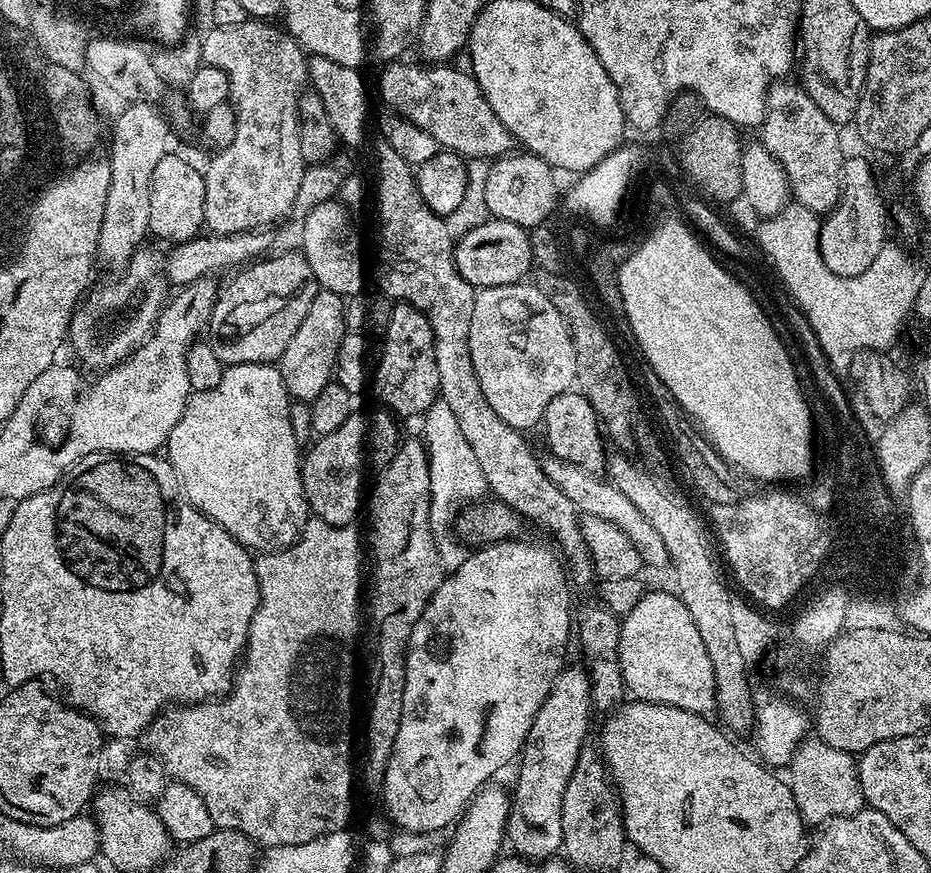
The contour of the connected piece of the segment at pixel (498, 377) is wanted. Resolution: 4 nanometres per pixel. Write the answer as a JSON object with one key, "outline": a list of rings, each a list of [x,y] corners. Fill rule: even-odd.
{"outline":[[[521,282],[482,288],[476,293],[474,314],[470,318],[470,358],[474,358],[474,374],[478,374],[478,386],[486,394],[486,402],[494,406],[498,418],[506,426],[529,430],[541,423],[546,406],[554,402],[558,394],[569,391],[576,384],[576,355],[572,333],[564,316],[558,314],[554,302],[535,283]]]}

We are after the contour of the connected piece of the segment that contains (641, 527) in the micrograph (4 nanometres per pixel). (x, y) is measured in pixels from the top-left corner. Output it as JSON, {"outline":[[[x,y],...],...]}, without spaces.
{"outline":[[[545,455],[542,463],[546,478],[550,478],[550,482],[558,486],[558,490],[562,490],[562,494],[566,494],[570,502],[574,502],[577,510],[585,516],[597,516],[606,518],[606,522],[614,522],[614,526],[618,526],[618,530],[622,530],[626,538],[634,542],[641,561],[647,567],[649,564],[652,568],[660,568],[663,564],[665,567],[669,563],[666,542],[662,542],[658,530],[654,530],[654,526],[650,526],[650,522],[646,520],[646,514],[642,514],[642,510],[638,510],[638,506],[634,506],[634,502],[630,502],[630,498],[626,498],[622,490],[618,490],[607,479],[590,472],[583,472],[578,466],[567,464],[565,460],[557,456]]]}

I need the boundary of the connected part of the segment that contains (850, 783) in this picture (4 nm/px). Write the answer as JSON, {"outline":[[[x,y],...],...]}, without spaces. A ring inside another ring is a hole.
{"outline":[[[808,738],[796,745],[796,752],[786,765],[786,783],[805,821],[827,822],[837,816],[852,816],[865,807],[856,766],[853,753],[838,750],[819,738]]]}

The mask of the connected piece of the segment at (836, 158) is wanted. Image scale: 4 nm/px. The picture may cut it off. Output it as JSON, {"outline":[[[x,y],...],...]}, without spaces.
{"outline":[[[774,82],[768,87],[764,123],[758,129],[759,139],[782,166],[788,179],[791,199],[811,212],[827,214],[840,200],[840,175],[846,159],[846,152],[840,149],[841,129],[830,118],[826,118],[824,111],[811,100],[799,83],[784,83],[788,82]]]}

